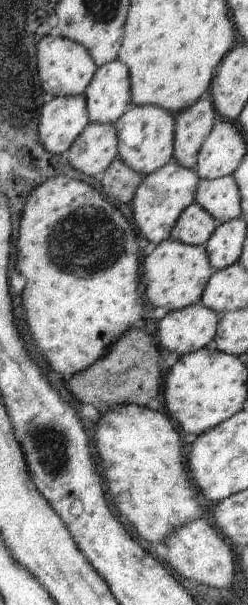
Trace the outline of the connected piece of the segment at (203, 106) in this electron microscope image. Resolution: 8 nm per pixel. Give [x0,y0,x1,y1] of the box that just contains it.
[173,97,219,170]

